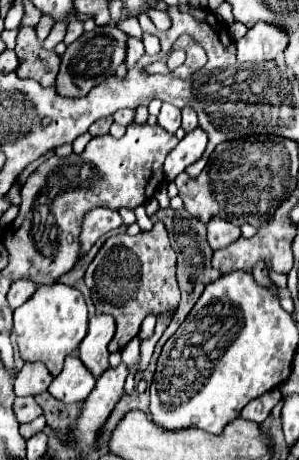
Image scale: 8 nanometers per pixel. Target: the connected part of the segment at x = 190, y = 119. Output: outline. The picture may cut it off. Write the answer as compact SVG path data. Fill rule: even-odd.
M185 106L185 108L183 108L183 122L181 122L181 128L183 128L185 132L191 132L191 130L195 130L197 126L199 126L199 122L197 122L197 112L195 112L193 108Z

